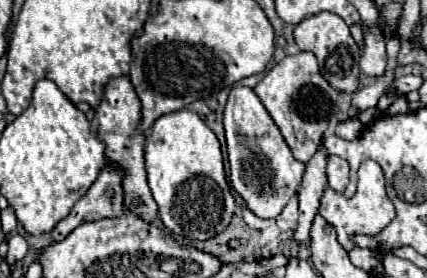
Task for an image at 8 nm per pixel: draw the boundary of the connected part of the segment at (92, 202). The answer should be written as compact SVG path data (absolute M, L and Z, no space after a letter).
M106 166L92 188L74 204L72 212L60 220L52 230L52 242L64 240L76 226L84 222L94 222L102 218L118 218L124 210L124 192L122 192L122 172L114 166Z

